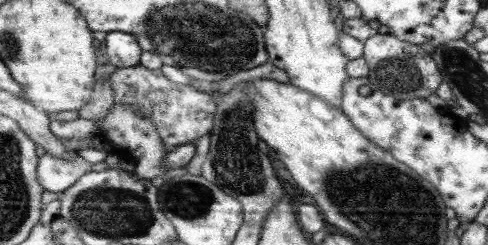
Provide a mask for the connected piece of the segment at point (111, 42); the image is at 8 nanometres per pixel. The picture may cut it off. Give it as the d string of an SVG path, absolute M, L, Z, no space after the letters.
M109 32L104 42L104 53L107 55L107 60L116 68L127 68L140 62L142 50L131 35Z

